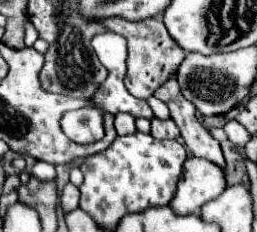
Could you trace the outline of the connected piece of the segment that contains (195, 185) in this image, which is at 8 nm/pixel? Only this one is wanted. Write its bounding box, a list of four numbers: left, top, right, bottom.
[171,156,225,214]

